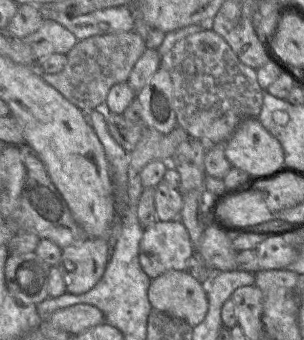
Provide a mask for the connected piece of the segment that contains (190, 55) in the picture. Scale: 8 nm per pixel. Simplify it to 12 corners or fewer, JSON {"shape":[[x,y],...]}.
{"shape":[[212,29],[180,39],[171,76],[178,126],[224,144],[258,118],[264,90]]}

